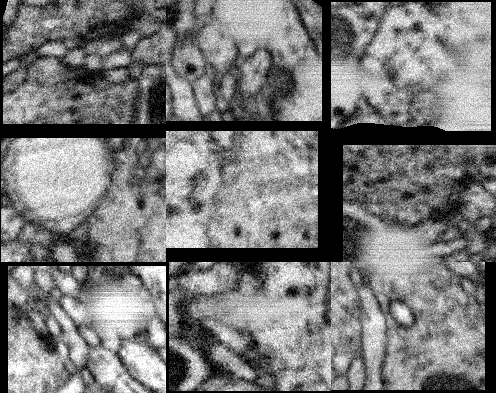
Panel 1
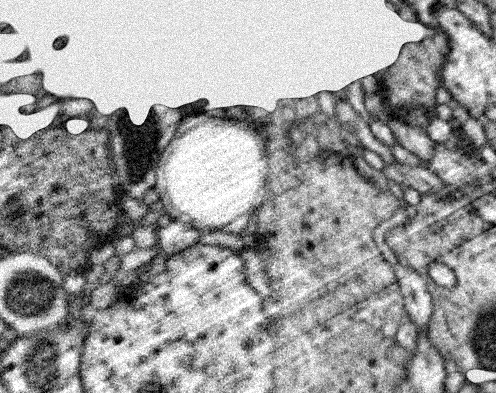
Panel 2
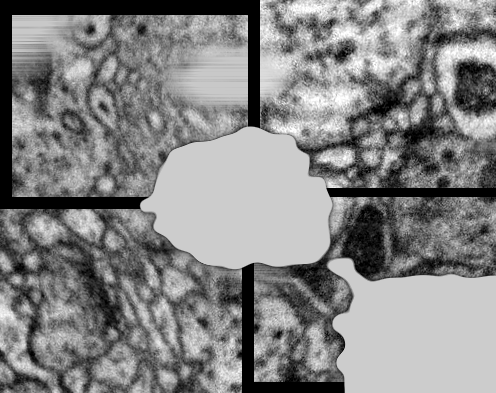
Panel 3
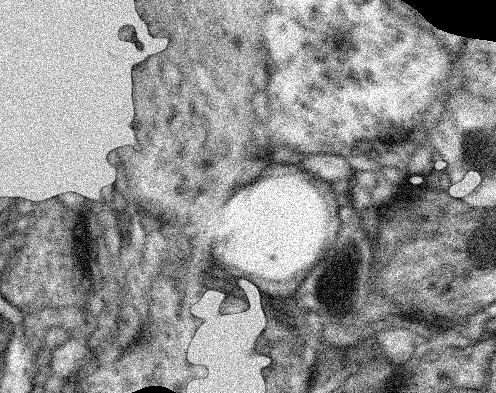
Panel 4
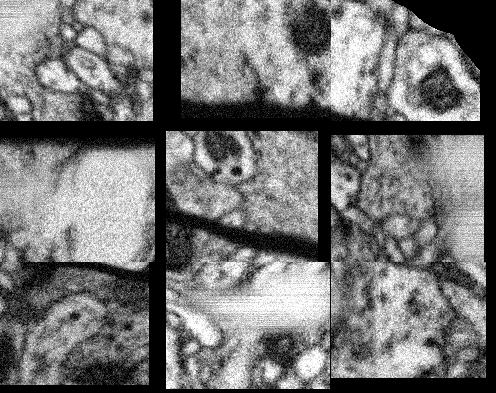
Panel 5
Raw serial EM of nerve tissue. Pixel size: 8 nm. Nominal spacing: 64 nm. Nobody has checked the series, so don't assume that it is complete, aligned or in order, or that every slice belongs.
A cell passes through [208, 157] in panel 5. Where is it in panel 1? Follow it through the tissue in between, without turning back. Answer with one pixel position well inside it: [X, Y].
[374, 332]

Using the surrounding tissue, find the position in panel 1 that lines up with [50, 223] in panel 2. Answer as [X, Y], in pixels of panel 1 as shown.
[391, 187]

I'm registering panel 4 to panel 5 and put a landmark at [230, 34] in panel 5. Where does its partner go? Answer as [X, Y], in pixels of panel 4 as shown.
[256, 17]

